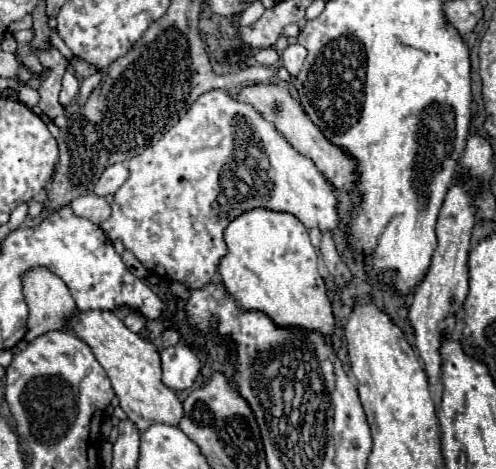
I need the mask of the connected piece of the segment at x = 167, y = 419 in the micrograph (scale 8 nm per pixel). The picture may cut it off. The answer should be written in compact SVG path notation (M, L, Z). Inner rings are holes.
M109 311L79 313L71 321L71 327L75 329L77 337L81 337L91 347L97 361L107 371L113 391L121 401L121 409L127 413L127 417L137 425L141 433L145 433L155 423L163 423L169 427L179 425L179 421L183 419L183 403L179 401L177 391L173 391L161 381L161 359L153 343L129 331L123 325L123 321Z

